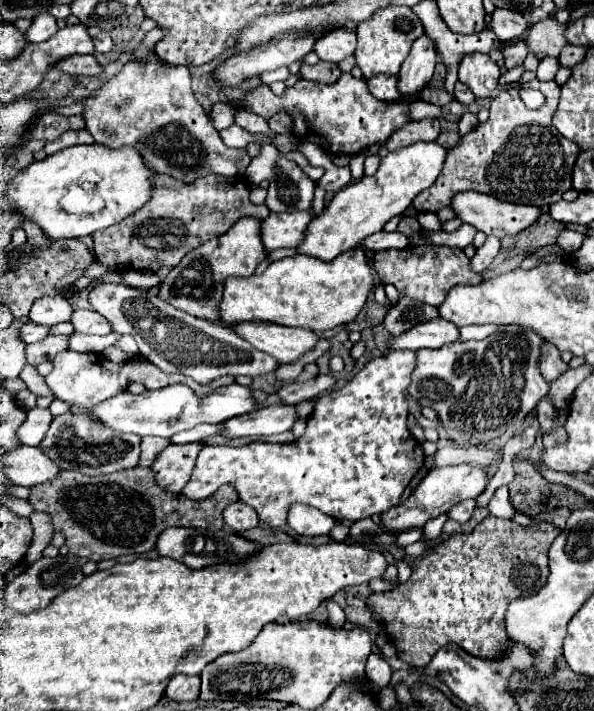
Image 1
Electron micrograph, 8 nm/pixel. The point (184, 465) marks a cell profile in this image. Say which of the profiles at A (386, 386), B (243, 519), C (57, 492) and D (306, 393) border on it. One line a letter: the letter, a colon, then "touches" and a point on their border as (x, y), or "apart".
A: touches (193, 469)
B: apart
C: touches (162, 487)
D: apart

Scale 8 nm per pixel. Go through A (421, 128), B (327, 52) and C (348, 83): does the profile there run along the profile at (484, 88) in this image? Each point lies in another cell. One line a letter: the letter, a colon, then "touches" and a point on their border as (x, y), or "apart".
A: apart
B: apart
C: apart

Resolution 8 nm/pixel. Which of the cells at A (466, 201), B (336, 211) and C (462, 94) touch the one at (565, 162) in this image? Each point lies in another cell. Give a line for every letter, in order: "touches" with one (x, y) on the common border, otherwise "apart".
A: touches (494, 196)
B: touches (434, 181)
C: apart

